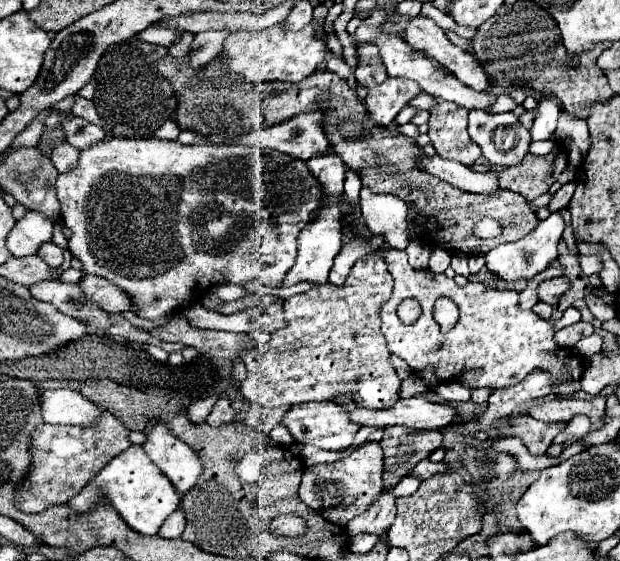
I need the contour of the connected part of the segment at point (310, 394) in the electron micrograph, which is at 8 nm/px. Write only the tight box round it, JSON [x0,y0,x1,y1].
[240,254,400,410]

